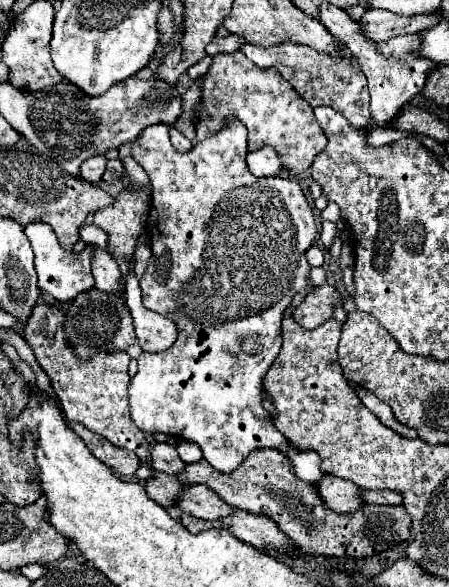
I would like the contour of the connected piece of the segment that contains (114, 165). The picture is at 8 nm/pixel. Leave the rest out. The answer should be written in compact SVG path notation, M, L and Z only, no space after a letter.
M119 159L107 161L107 169L105 169L105 173L103 173L103 181L113 183L113 181L121 179L121 177L123 177L123 173L125 173L125 167L123 167L123 163L121 163Z

